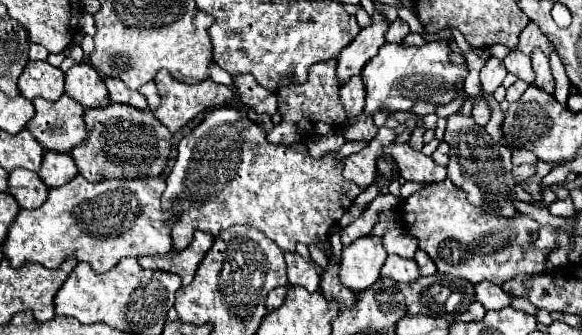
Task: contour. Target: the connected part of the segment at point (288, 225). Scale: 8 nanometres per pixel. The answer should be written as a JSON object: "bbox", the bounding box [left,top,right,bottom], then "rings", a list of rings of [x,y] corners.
{"bbox":[161,108,361,256],"rings":[[[219,108],[205,116],[205,120],[187,134],[177,146],[177,158],[171,174],[167,176],[167,188],[161,198],[161,206],[173,210],[175,204],[181,206],[181,214],[171,222],[171,240],[173,250],[185,250],[193,240],[193,232],[201,230],[217,238],[223,230],[239,224],[253,226],[261,230],[269,240],[277,242],[283,252],[295,252],[299,242],[311,246],[315,244],[325,256],[331,254],[327,242],[321,242],[329,236],[331,226],[341,220],[349,210],[355,196],[361,192],[353,182],[347,182],[341,174],[343,162],[337,162],[333,154],[323,156],[319,162],[311,160],[305,146],[275,146],[267,142],[265,130],[251,122],[245,114],[233,108]]]}

